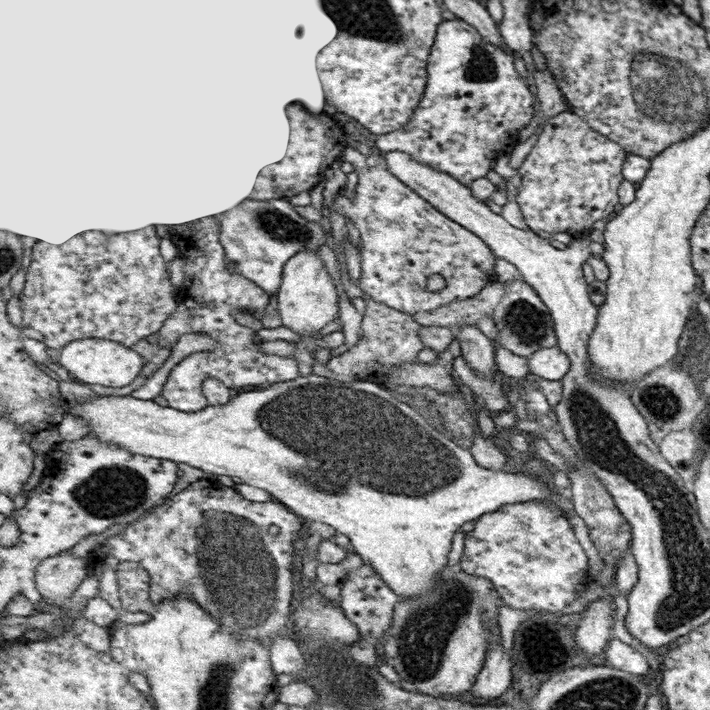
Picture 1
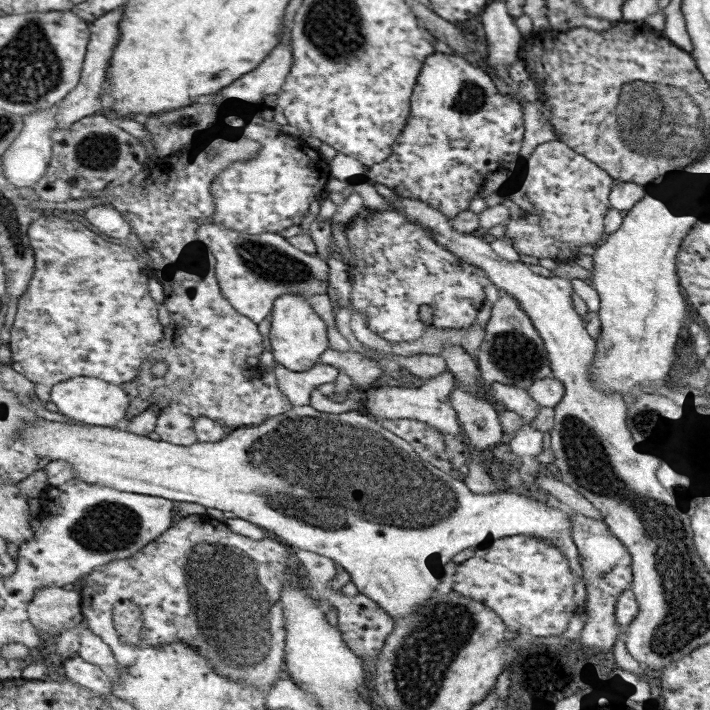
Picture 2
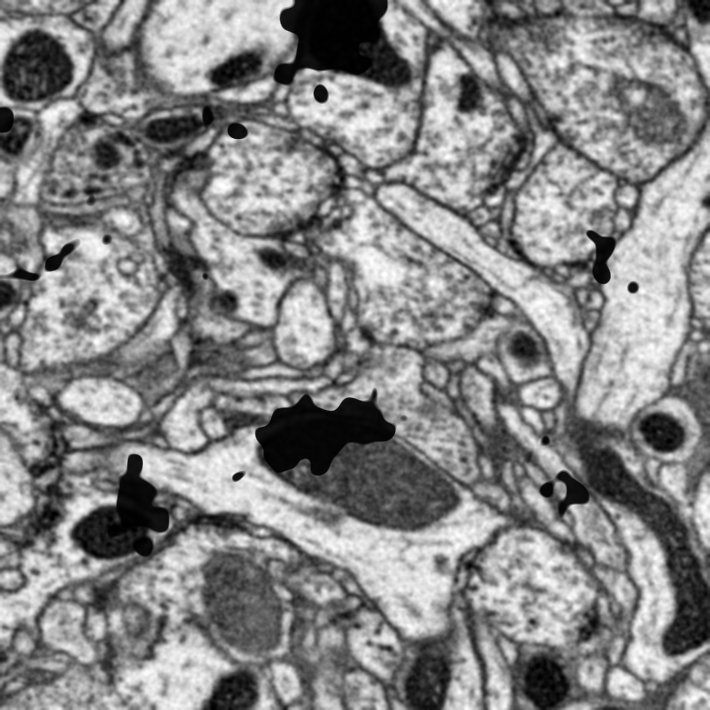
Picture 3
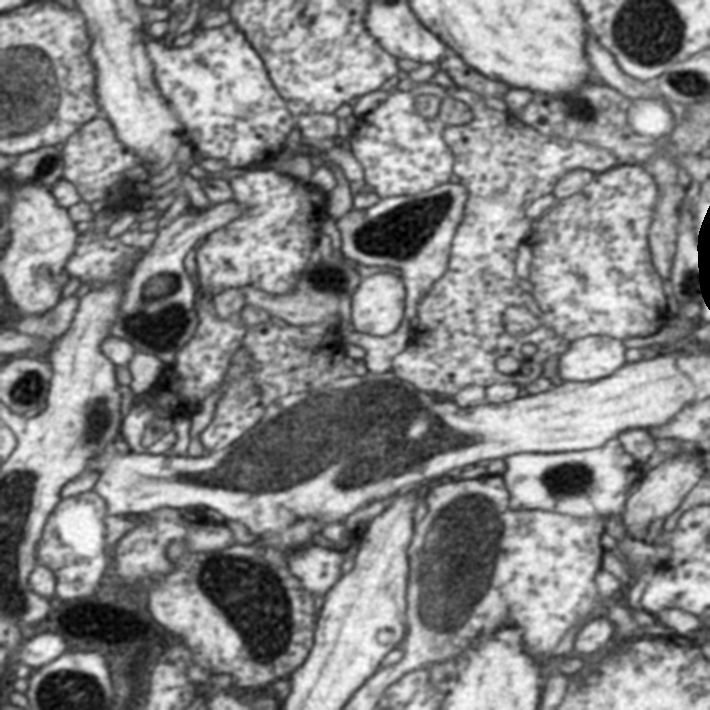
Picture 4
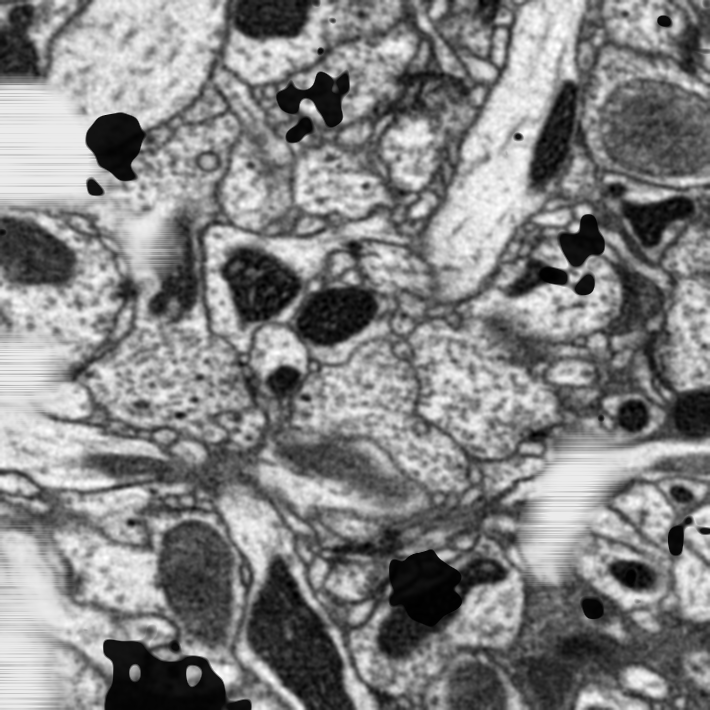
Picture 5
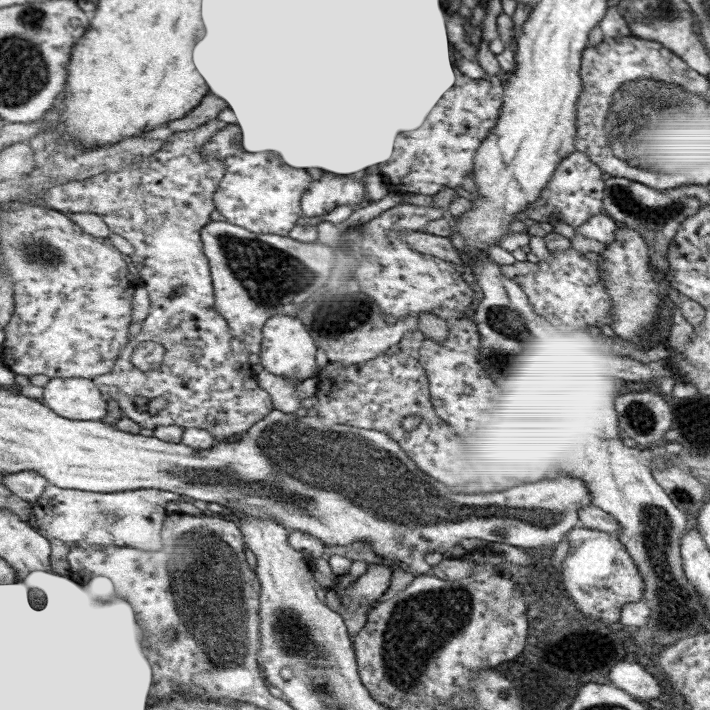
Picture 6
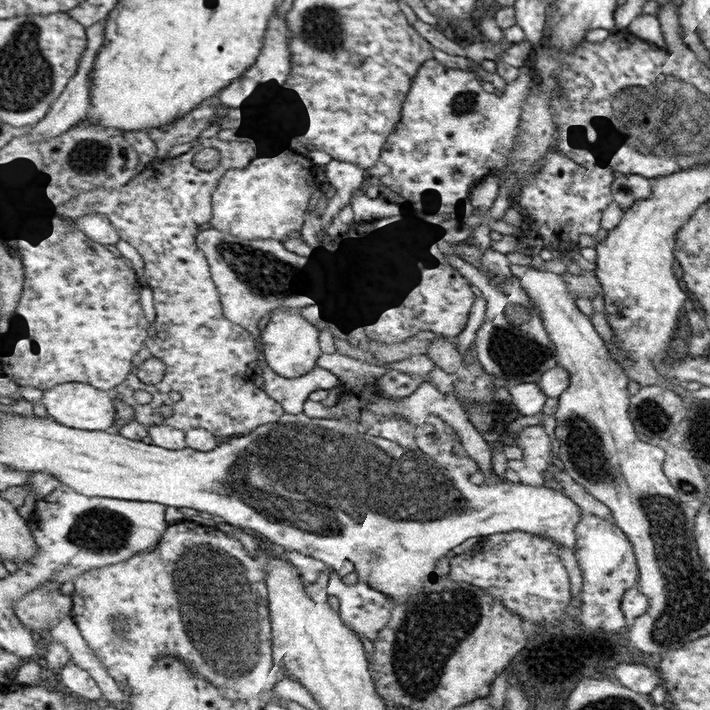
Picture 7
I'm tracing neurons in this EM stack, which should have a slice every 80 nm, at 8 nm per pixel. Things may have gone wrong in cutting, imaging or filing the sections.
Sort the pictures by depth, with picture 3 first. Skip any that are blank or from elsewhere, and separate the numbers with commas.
3, 1, 2, 7, 4, 6, 5

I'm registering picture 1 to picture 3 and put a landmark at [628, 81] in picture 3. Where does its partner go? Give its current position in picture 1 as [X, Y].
[640, 54]

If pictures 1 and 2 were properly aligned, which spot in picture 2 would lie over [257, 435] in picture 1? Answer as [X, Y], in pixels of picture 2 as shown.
[253, 470]

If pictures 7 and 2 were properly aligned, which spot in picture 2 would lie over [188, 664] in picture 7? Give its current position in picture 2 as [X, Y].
[192, 657]

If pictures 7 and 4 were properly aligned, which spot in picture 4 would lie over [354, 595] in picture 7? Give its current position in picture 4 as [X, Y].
[324, 566]

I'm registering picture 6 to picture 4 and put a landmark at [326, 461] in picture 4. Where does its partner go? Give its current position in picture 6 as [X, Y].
[346, 498]

